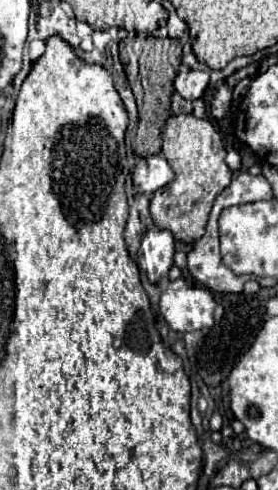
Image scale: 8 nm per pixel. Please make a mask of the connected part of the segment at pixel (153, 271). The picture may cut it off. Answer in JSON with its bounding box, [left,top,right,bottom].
[138,227,174,283]

